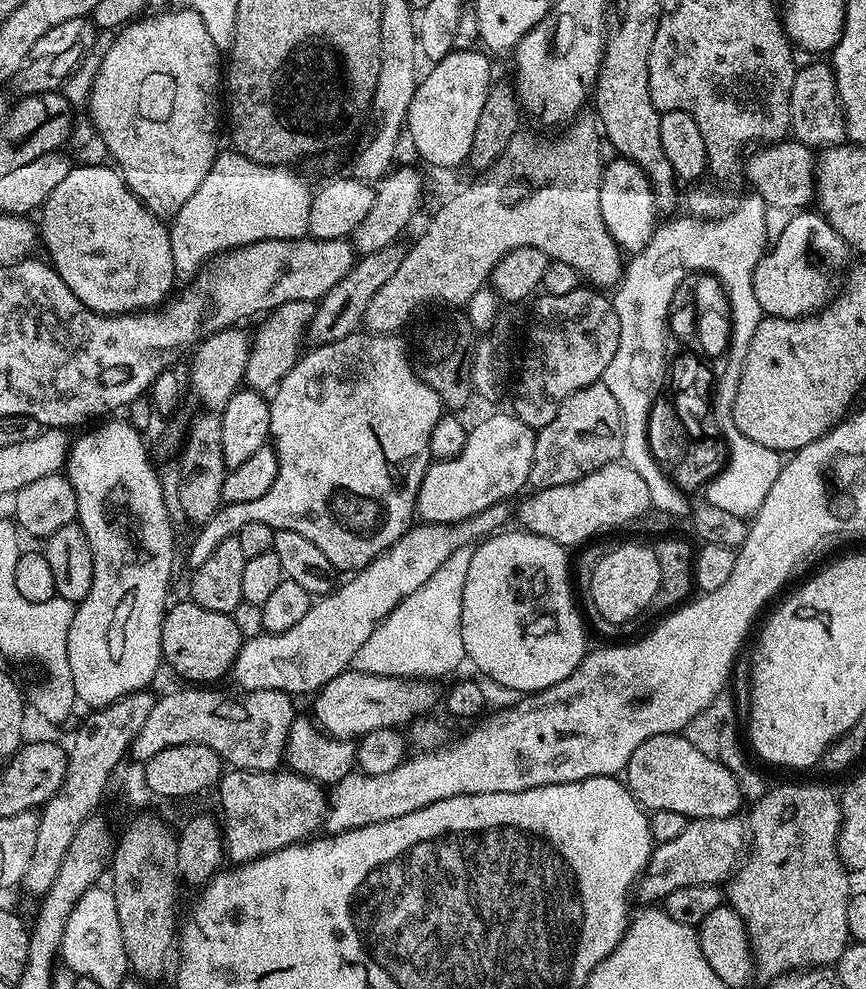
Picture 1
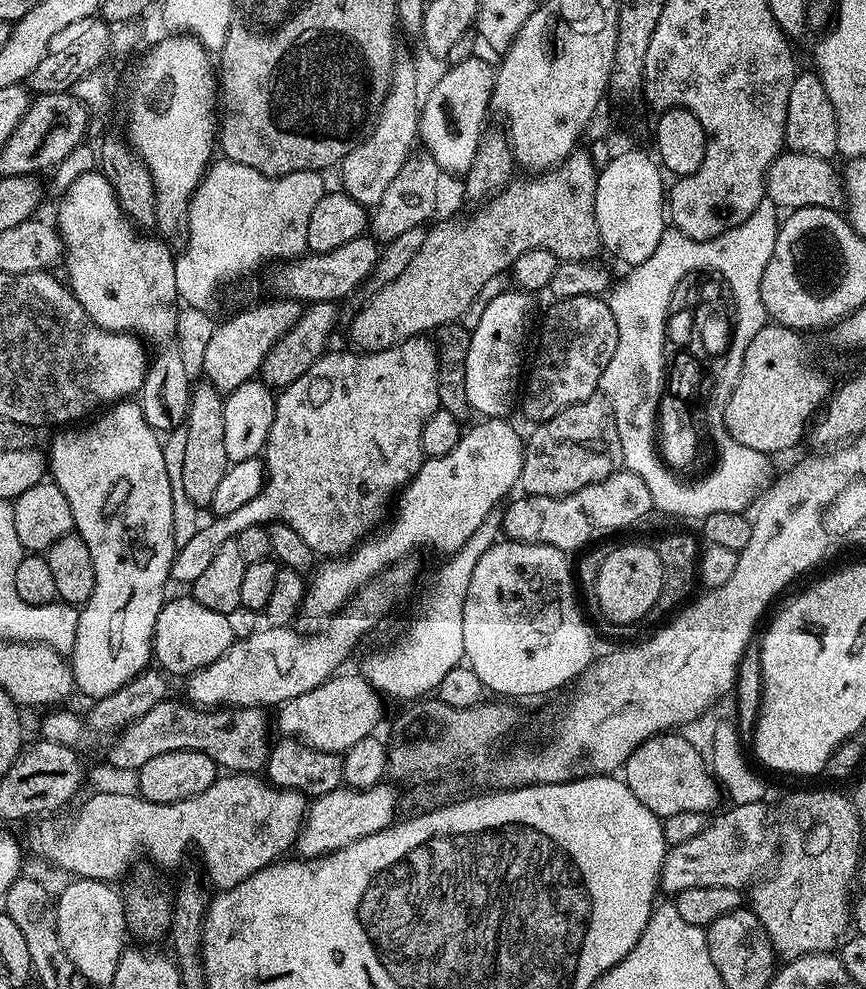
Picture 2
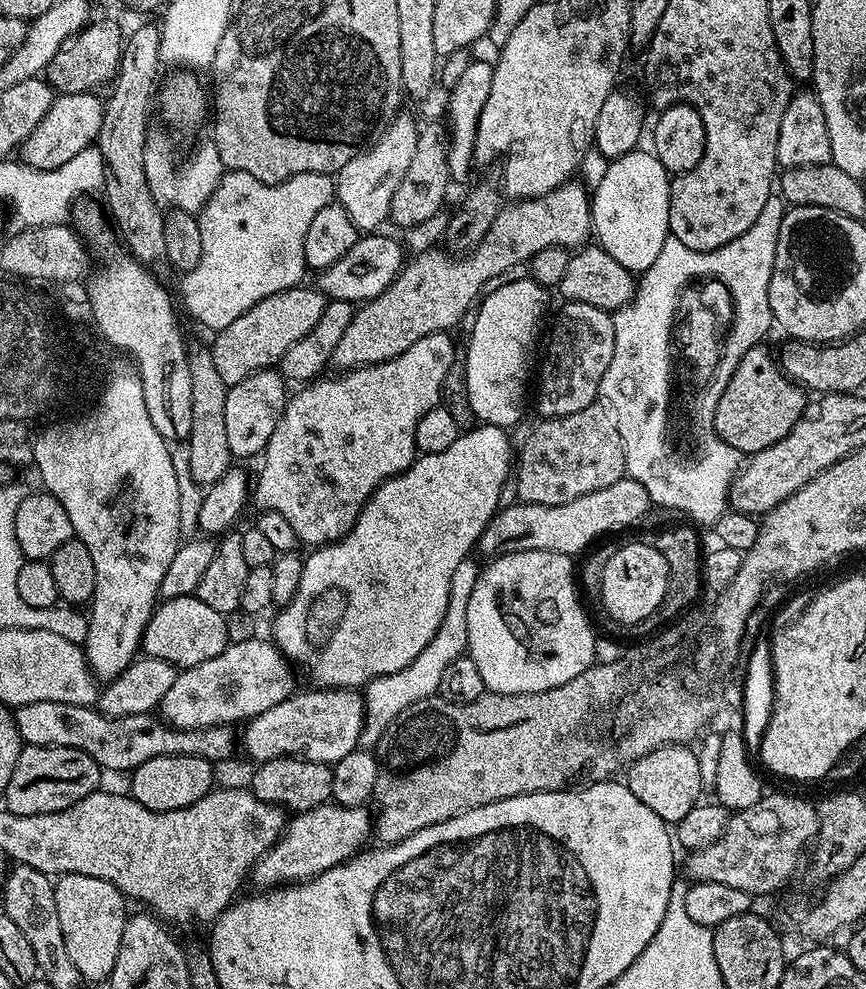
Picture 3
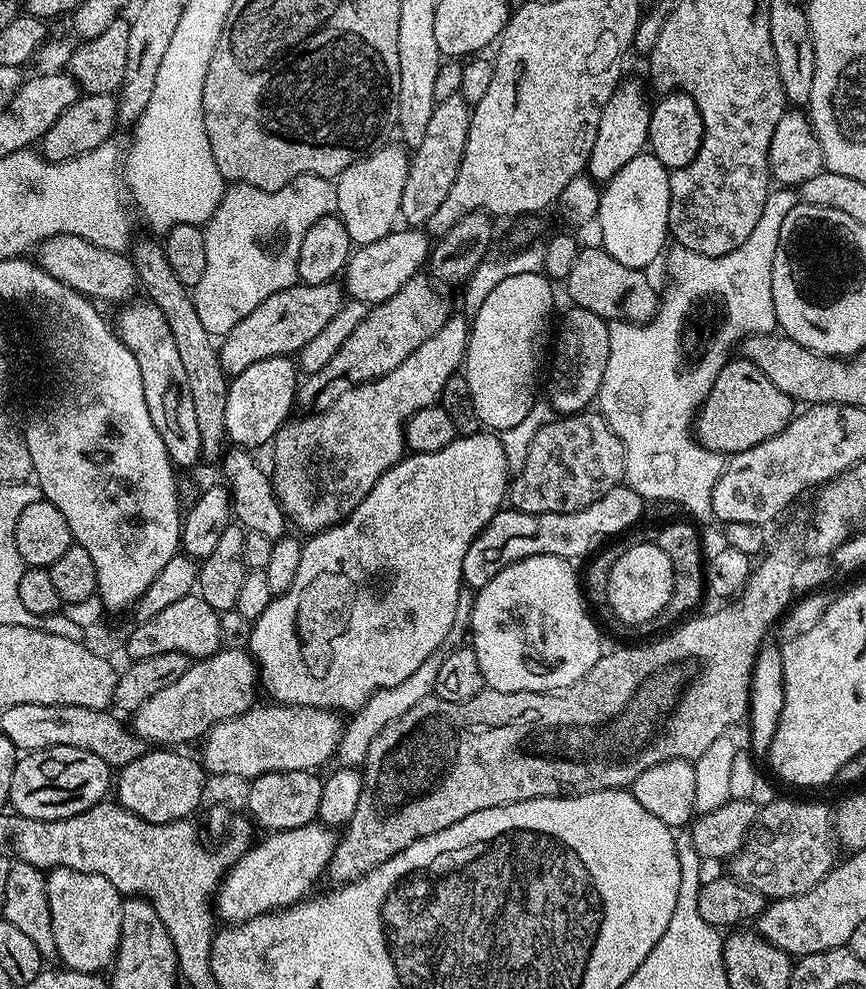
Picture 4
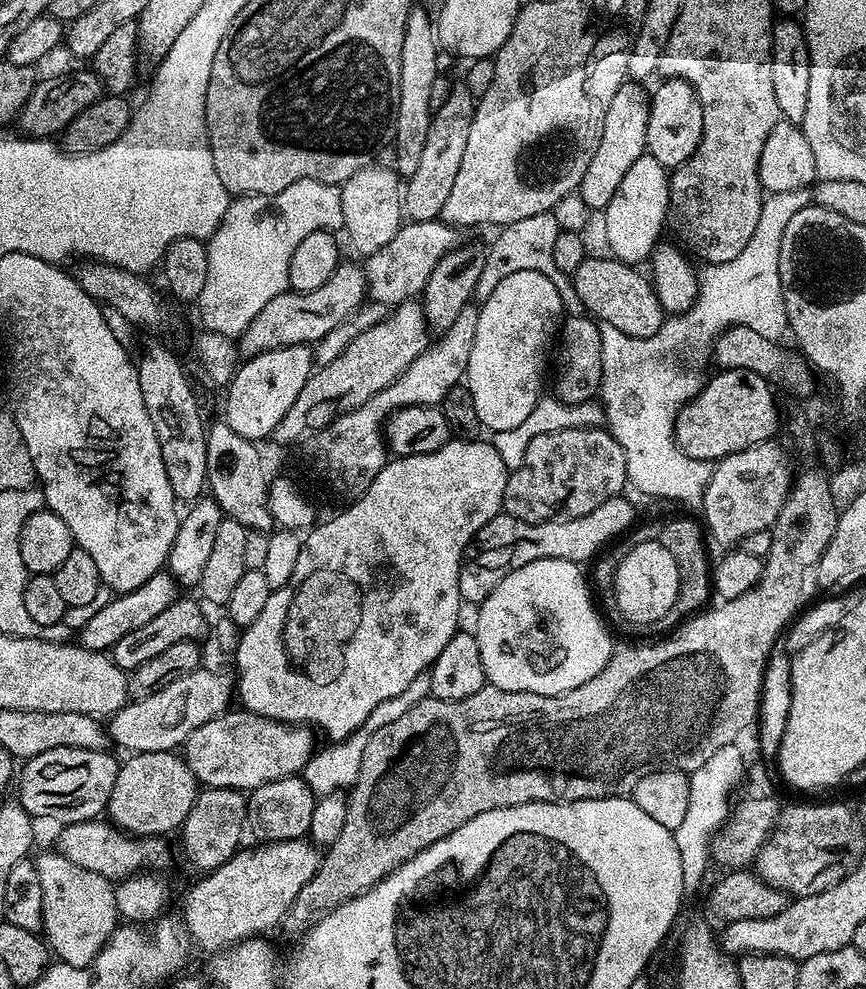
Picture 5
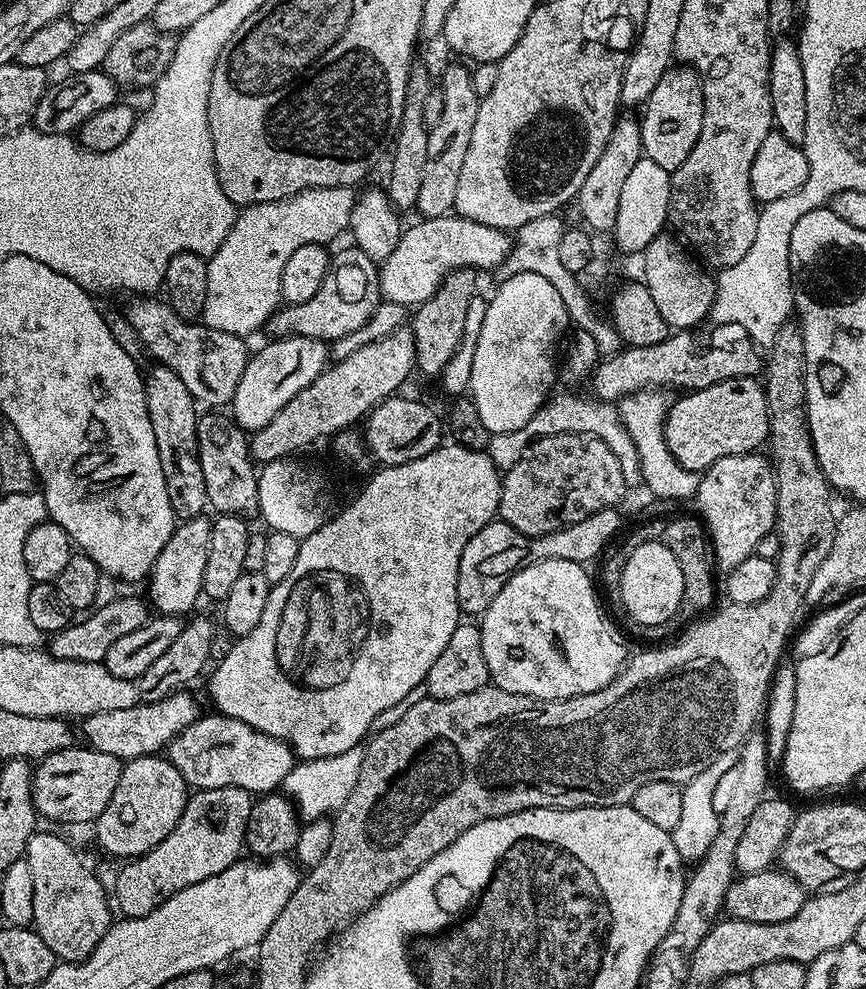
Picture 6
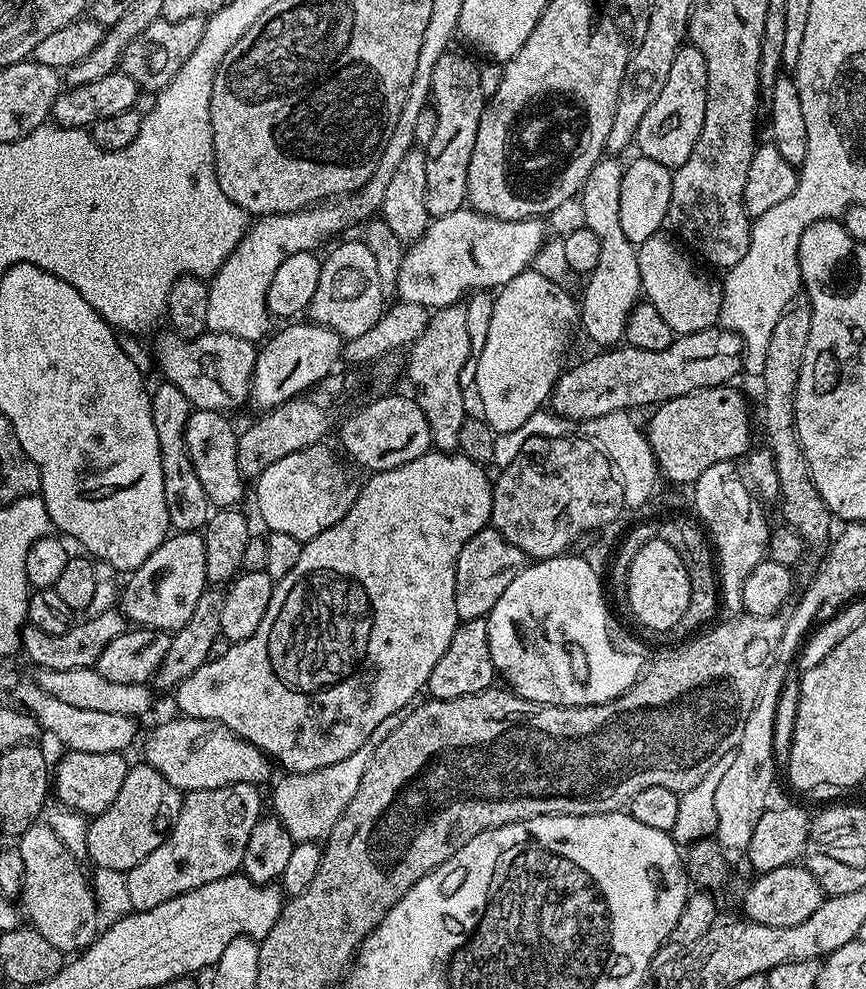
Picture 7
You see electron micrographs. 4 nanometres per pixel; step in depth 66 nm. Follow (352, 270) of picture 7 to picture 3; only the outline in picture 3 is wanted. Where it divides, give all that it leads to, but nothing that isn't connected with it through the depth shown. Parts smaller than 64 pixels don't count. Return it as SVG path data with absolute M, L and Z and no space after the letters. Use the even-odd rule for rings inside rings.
M314 286L304 287L288 288L284 292L262 298L252 309L246 310L241 317L231 322L230 326L215 333L216 341L210 344L214 370L218 370L224 384L237 384L250 378L250 374L279 365L286 350L290 350L298 338L306 338L306 334L314 330L324 313L326 297Z

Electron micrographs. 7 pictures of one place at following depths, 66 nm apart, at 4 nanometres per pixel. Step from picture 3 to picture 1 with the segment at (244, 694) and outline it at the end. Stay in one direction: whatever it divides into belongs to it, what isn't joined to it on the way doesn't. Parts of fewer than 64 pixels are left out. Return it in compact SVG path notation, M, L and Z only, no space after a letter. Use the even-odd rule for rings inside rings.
M501 502L466 518L457 524L417 523L409 528L398 542L394 542L378 558L347 577L344 585L333 587L327 596L313 599L310 610L302 614L302 622L290 626L285 632L259 634L253 640L245 639L240 653L232 663L231 679L236 679L237 689L245 692L278 690L289 694L309 692L315 694L338 674L349 671L358 646L374 634L377 624L405 600L454 550L467 544L475 545L503 529L510 520L510 508Z

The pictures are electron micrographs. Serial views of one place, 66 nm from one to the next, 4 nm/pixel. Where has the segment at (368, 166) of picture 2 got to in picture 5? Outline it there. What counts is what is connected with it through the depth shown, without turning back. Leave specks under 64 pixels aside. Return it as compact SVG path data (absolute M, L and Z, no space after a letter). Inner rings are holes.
M373 166L358 170L345 182L339 185L342 202L342 232L361 252L364 258L373 256L394 234L398 234L402 223L402 180L391 167Z

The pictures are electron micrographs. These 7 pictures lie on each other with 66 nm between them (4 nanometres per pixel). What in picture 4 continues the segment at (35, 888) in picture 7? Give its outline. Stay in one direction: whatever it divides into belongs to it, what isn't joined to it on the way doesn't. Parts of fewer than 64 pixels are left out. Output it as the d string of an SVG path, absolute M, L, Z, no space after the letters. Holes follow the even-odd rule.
M53 868L47 873L50 918L59 963L73 972L103 973L116 959L124 900L102 874ZM108 964L108 965L107 965Z

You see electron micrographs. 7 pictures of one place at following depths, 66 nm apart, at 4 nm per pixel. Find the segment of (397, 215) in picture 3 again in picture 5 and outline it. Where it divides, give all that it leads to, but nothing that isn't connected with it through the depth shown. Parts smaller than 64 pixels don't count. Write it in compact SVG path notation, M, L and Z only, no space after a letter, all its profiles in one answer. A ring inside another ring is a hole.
M453 83L442 110L434 113L430 134L426 134L426 147L422 149L422 159L418 170L407 177L402 188L402 208L409 221L437 219L446 206L446 198L454 187L454 177L458 166L462 166L462 154L466 150L466 137L470 134L470 122L476 113L476 100L467 83Z

